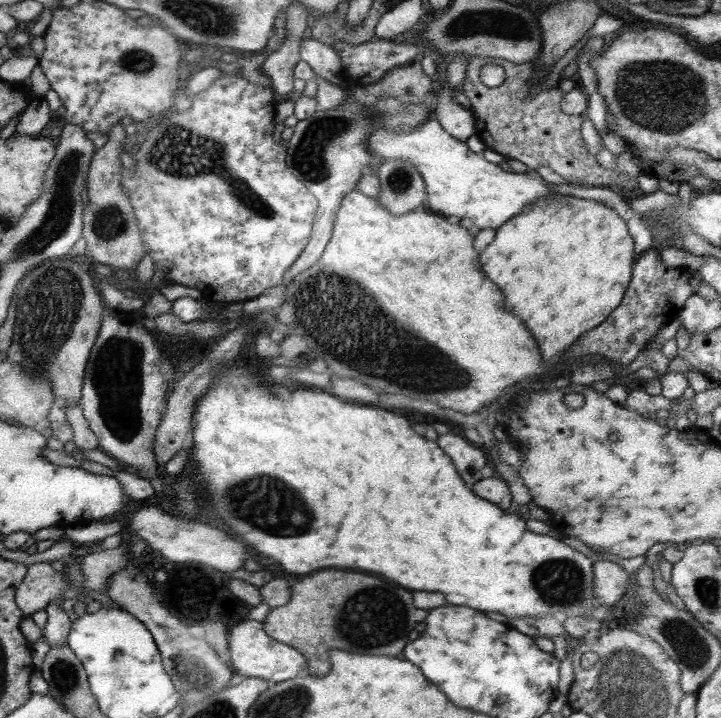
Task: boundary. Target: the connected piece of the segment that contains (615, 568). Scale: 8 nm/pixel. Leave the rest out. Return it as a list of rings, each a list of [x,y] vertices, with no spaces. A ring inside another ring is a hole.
[[[593,561],[593,591],[598,602],[610,607],[631,584],[631,575],[612,561]]]

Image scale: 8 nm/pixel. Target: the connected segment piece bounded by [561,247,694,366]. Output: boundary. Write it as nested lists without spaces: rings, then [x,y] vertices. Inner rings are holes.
[[[652,247],[636,257],[632,272],[632,278],[618,307],[598,328],[592,328],[584,336],[580,336],[580,340],[561,356],[570,358],[601,354],[611,362],[627,366],[662,326],[678,317],[684,303],[694,293],[690,285],[691,272],[668,266],[658,250]]]

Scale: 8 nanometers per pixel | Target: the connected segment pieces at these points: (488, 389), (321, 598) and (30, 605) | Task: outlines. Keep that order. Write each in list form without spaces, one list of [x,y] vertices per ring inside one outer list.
[[[356,190],[349,191],[343,196],[337,216],[336,222],[334,222],[334,234],[324,250],[324,256],[312,268],[308,268],[300,276],[296,276],[292,280],[292,284],[288,284],[288,288],[286,288],[288,298],[284,304],[280,304],[275,312],[277,324],[288,326],[285,330],[287,334],[295,332],[298,336],[302,336],[309,348],[307,355],[311,359],[322,357],[322,360],[327,364],[328,372],[341,377],[354,377],[380,392],[402,394],[404,402],[406,402],[406,398],[410,398],[410,400],[416,398],[417,400],[432,401],[442,408],[452,409],[462,412],[462,414],[485,414],[485,408],[494,400],[499,405],[503,404],[507,399],[506,392],[509,392],[510,388],[516,386],[518,382],[530,381],[548,370],[546,364],[542,362],[542,354],[540,354],[534,338],[530,336],[530,332],[522,326],[522,322],[514,314],[502,310],[504,296],[502,296],[500,288],[494,286],[484,276],[482,264],[478,260],[480,256],[474,250],[474,238],[468,234],[468,229],[459,224],[452,224],[444,216],[428,210],[424,212],[411,211],[396,216],[386,211],[376,198]]]
[[[340,570],[314,571],[312,576],[304,576],[304,580],[291,586],[291,599],[284,606],[271,607],[263,621],[264,630],[276,640],[295,648],[306,657],[306,672],[314,676],[324,676],[330,672],[328,650],[348,650],[356,654],[370,656],[398,656],[404,646],[409,643],[408,634],[422,622],[429,610],[420,610],[412,602],[412,594],[388,580],[376,580],[370,576],[362,576],[356,572],[340,572]]]
[[[48,562],[31,564],[15,592],[15,603],[24,616],[45,609],[51,600],[63,596],[69,587],[65,570],[55,571]]]

